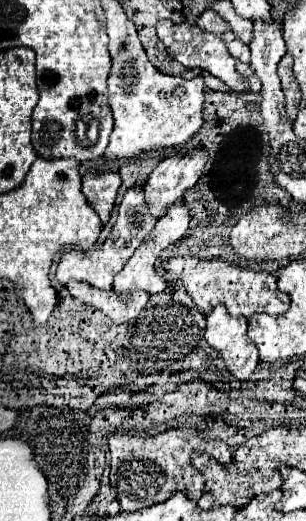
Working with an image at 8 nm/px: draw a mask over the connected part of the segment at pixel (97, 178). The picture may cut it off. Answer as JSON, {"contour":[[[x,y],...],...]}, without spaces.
{"contour":[[[89,170],[83,174],[83,194],[91,202],[103,224],[107,224],[109,220],[119,186],[121,186],[119,172]]]}

